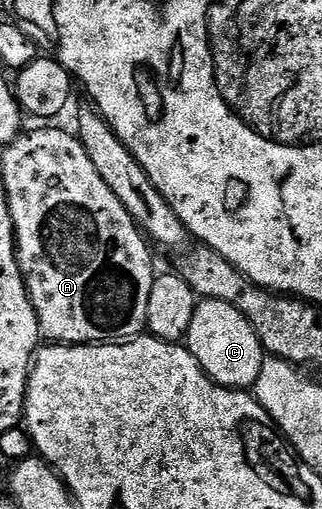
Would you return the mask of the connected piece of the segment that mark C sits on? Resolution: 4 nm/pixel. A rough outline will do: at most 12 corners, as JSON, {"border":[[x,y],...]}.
{"border":[[198,301],[187,348],[211,381],[256,387],[267,357],[231,304]]}

